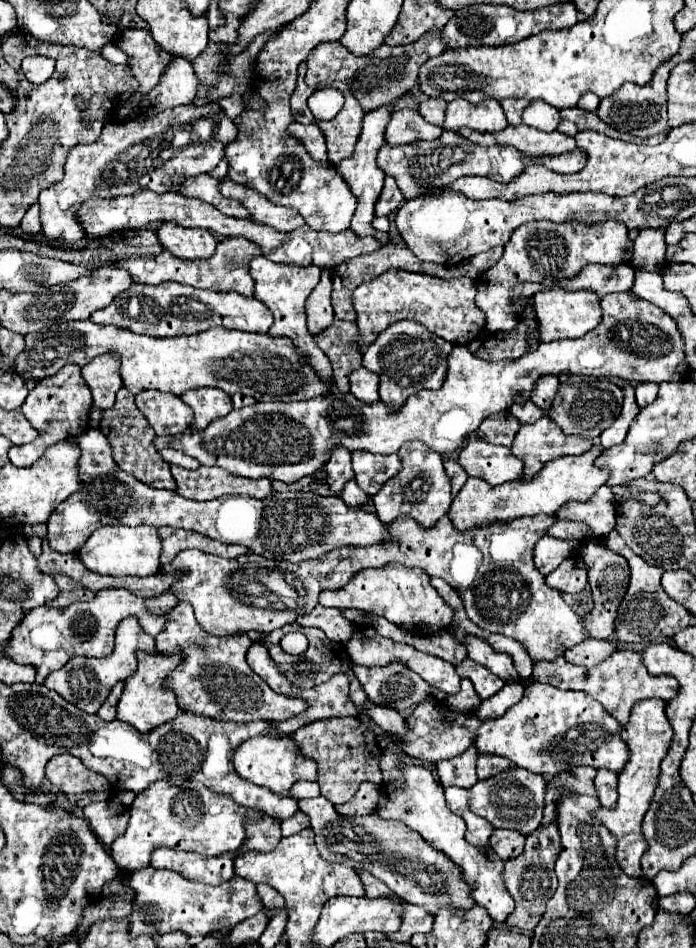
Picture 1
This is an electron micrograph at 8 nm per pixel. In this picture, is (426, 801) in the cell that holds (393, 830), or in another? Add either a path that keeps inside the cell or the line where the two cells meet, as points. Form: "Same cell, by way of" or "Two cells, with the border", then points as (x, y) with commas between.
Two cells, with the border (375, 812), (383, 820), (402, 821), (412, 831), (422, 836), (428, 845), (433, 846), (434, 849), (442, 852), (446, 857)

